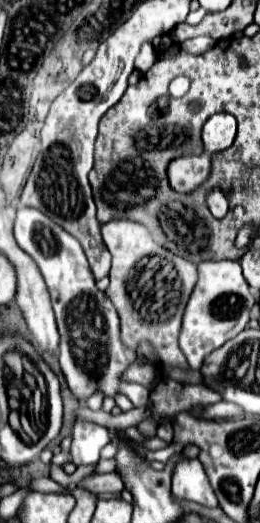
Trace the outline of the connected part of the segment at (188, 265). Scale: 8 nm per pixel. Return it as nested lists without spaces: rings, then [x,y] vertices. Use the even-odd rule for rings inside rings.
[[[111,221],[101,225],[103,241],[113,255],[113,267],[109,273],[111,285],[107,287],[107,295],[113,301],[119,317],[121,317],[121,337],[123,343],[129,347],[137,347],[141,339],[147,339],[155,351],[161,357],[163,365],[171,367],[187,367],[187,361],[183,353],[179,351],[177,337],[181,327],[183,309],[187,305],[187,299],[197,283],[197,265],[171,253],[169,249],[161,247],[157,241],[153,241],[149,229],[135,221]],[[151,257],[163,257],[175,267],[177,273],[177,285],[145,285],[141,283],[145,265],[151,261]],[[171,301],[171,305],[167,305]]]

